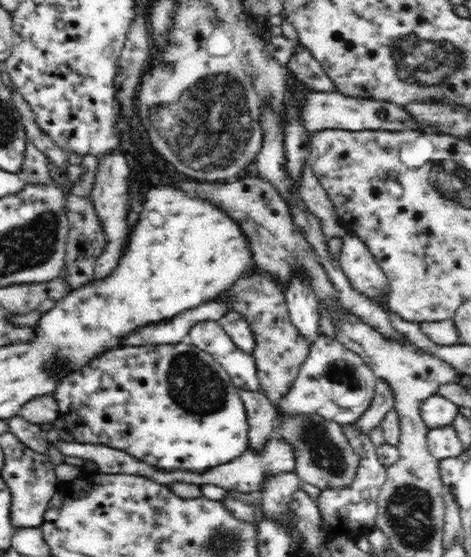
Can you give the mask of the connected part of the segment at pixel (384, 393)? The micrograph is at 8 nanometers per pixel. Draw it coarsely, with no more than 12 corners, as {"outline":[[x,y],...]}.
{"outline":[[377,378],[371,410],[356,422],[366,433],[397,406],[396,391]]}

